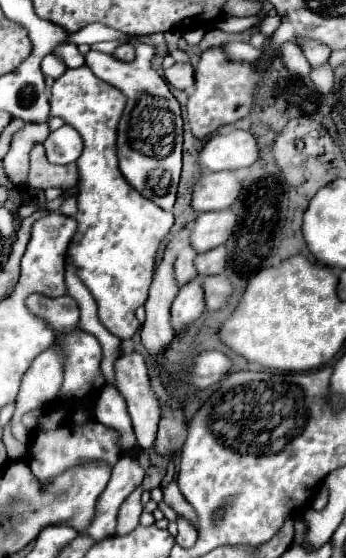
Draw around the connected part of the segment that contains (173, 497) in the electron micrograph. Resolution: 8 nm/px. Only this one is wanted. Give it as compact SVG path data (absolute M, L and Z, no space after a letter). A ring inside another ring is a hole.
M171 479L165 487L161 487L161 491L163 493L163 501L175 511L175 513L179 513L179 515L183 515L185 519L189 519L193 525L197 525L197 515L195 515L195 511L193 511L193 507L189 505L189 503L185 503L185 499L183 499L183 495L179 493L179 487L177 487L177 483L175 483L177 479Z

